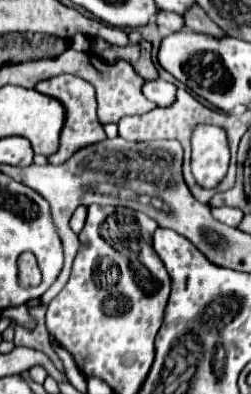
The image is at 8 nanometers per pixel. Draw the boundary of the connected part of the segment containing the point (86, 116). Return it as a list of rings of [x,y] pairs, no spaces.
[[[61,74],[61,76],[53,76],[49,80],[43,80],[35,86],[37,92],[45,94],[45,96],[51,96],[55,100],[59,100],[65,108],[65,124],[63,124],[63,130],[61,130],[61,136],[59,136],[59,148],[55,154],[47,156],[47,160],[51,164],[63,164],[67,160],[69,154],[77,152],[77,148],[83,148],[87,144],[95,144],[95,142],[101,142],[101,138],[105,140],[105,130],[101,126],[101,122],[97,120],[97,102],[95,102],[95,88],[77,78],[77,76],[71,76],[71,74]]]

